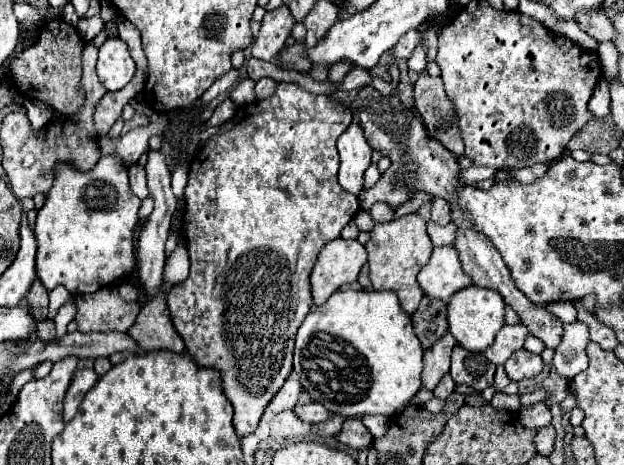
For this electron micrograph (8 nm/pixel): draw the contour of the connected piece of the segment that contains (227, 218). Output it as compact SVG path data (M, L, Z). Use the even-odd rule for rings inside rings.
M277 82L277 88L273 96L267 100L255 100L253 104L245 104L237 108L235 116L227 120L217 134L213 134L197 152L197 156L191 162L191 172L189 172L189 182L185 188L185 218L183 218L183 234L189 250L189 260L191 260L191 272L189 278L181 284L175 284L169 292L169 312L171 320L181 334L187 352L199 362L201 366L217 368L223 378L223 390L225 396L233 402L235 416L235 432L239 438L245 438L255 432L263 410L271 402L271 398L281 390L285 378L291 372L291 358L293 358L293 344L295 344L295 334L305 320L305 316L311 310L311 290L309 290L309 274L311 268L317 260L319 250L329 242L339 238L339 232L343 226L353 220L353 216L359 212L359 200L339 188L337 182L337 170L339 170L339 152L337 152L337 138L347 130L347 126L353 120L353 112L337 102L333 96L317 96L307 90L303 90L299 84L287 84L287 82Z

